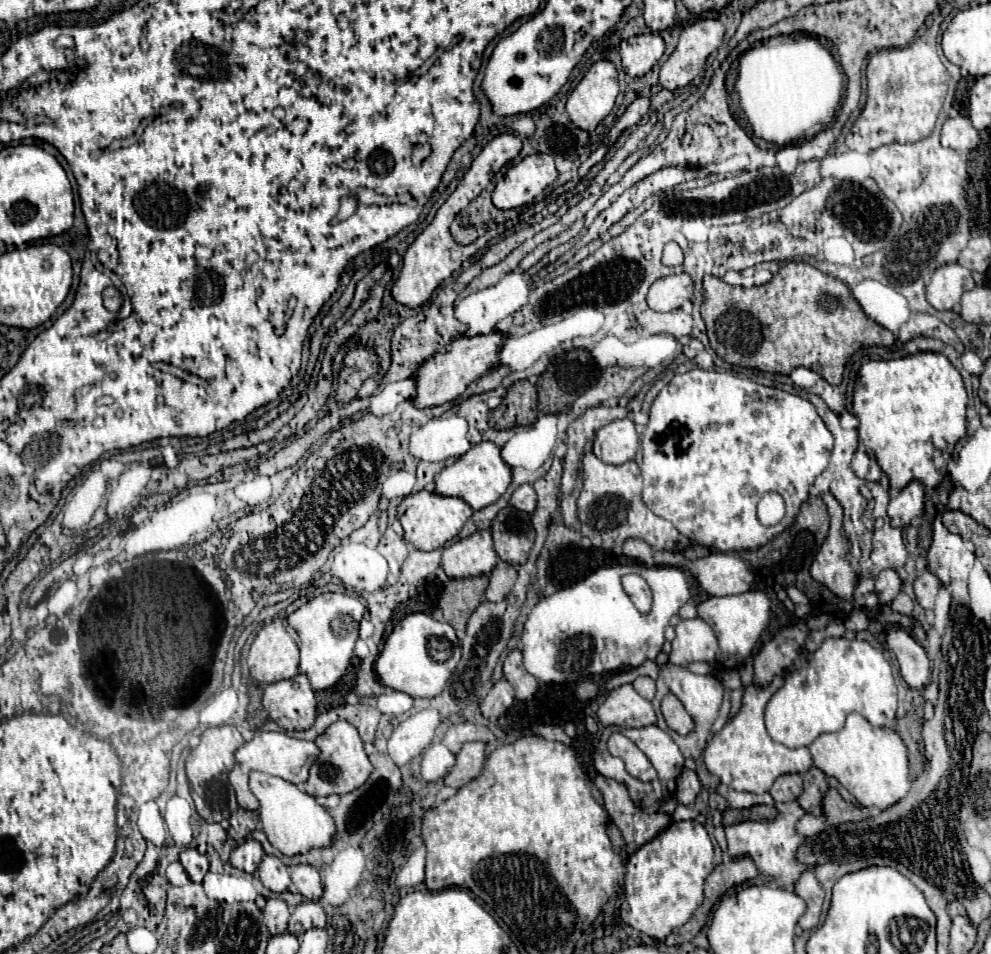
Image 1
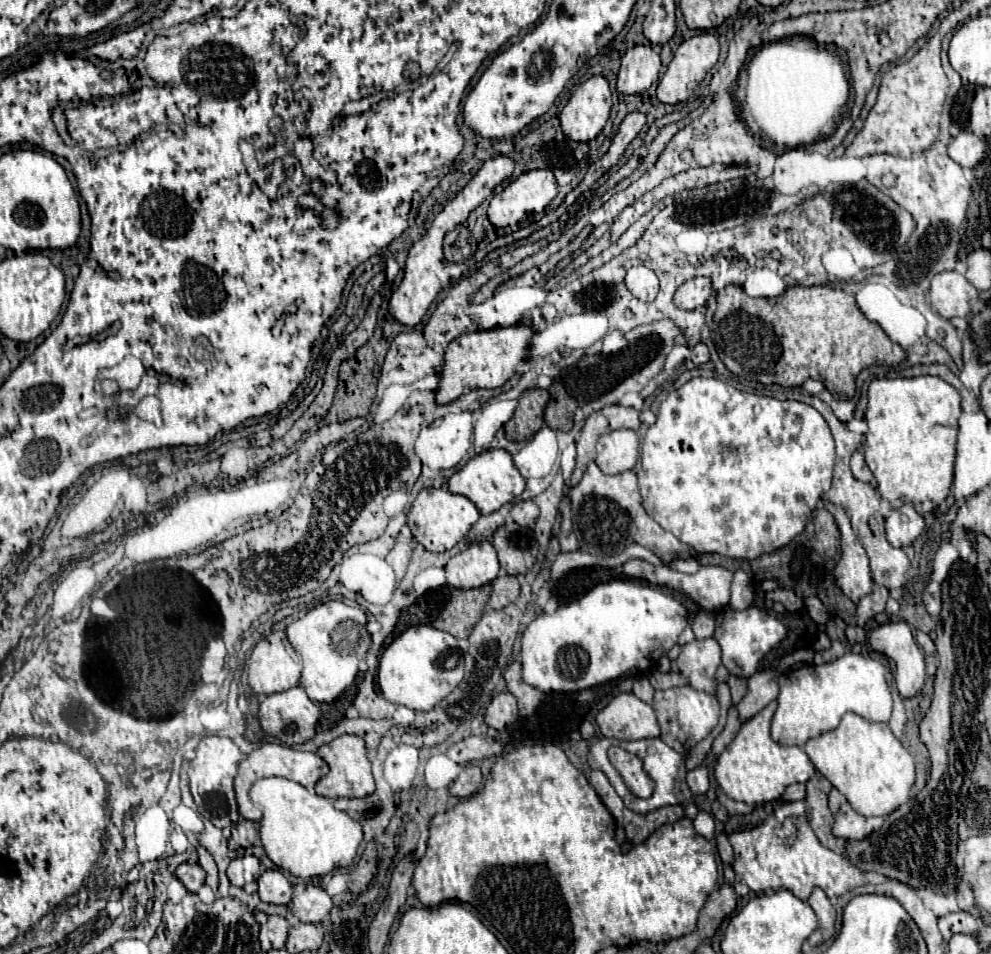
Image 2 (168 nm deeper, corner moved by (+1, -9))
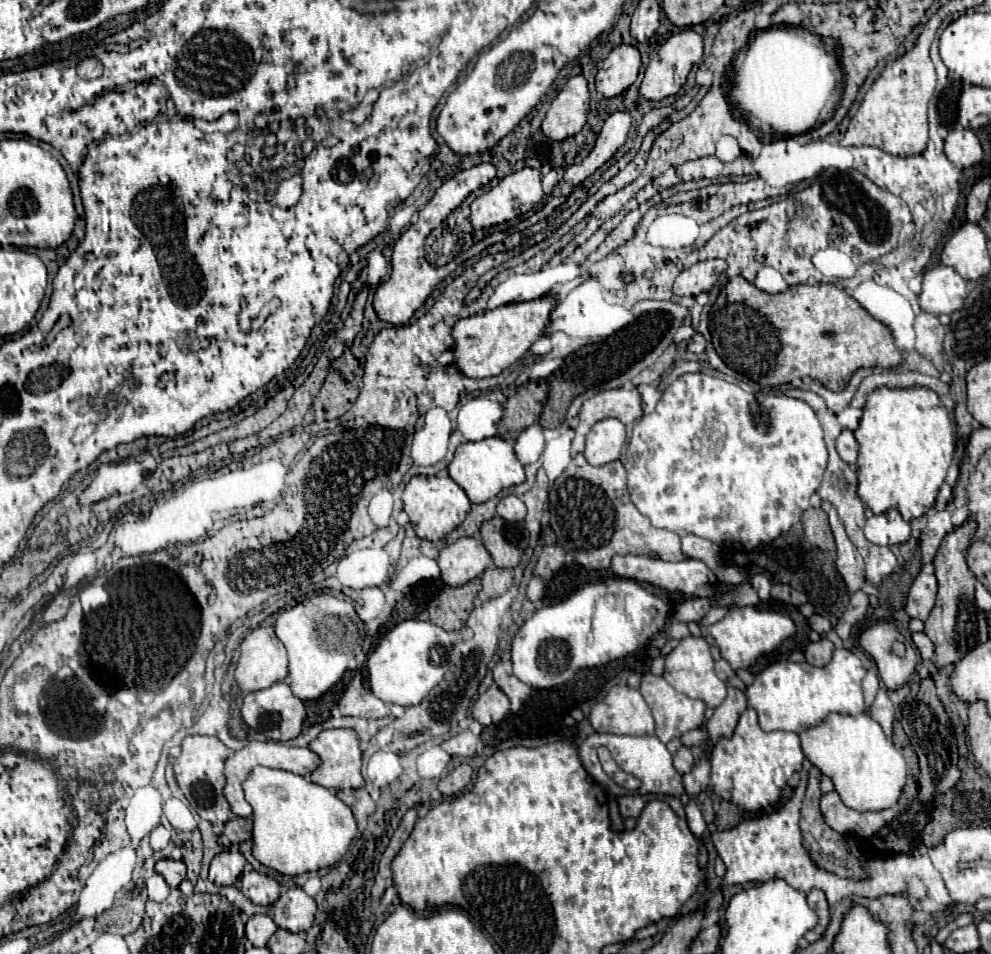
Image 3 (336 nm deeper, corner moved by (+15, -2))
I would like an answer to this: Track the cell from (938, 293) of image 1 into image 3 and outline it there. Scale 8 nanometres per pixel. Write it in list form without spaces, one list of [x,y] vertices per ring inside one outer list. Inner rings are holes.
[[[939,264],[923,276],[923,292],[919,306],[935,316],[953,314],[961,310],[967,298],[965,280],[949,266]]]

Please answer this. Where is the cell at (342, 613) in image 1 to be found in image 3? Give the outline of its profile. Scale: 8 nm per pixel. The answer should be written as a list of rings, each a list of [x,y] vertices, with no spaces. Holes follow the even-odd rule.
[[[319,594],[281,612],[275,620],[275,632],[289,652],[289,686],[293,694],[301,700],[315,700],[343,678],[349,660],[361,652],[359,638],[363,634],[363,622],[349,600]]]

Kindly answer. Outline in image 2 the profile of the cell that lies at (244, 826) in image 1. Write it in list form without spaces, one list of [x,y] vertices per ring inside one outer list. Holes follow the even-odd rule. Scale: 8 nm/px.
[[[245,819],[239,820],[235,829],[239,835],[239,846],[246,849],[259,839],[259,822],[251,822]]]

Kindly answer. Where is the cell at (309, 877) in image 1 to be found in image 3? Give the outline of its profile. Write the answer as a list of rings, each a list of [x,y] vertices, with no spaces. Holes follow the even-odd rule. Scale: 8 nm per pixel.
[[[289,888],[277,904],[271,906],[273,922],[287,932],[307,932],[315,920],[315,900],[301,888]]]

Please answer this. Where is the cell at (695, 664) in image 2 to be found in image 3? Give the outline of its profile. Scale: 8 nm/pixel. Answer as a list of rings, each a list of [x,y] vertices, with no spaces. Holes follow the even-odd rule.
[[[687,636],[683,638],[665,658],[665,672],[663,678],[681,694],[689,696],[689,698],[697,698],[703,700],[709,708],[717,708],[723,698],[725,698],[725,682],[717,678],[715,670],[713,670],[713,656],[709,652],[709,644],[705,642],[705,638],[693,638]]]

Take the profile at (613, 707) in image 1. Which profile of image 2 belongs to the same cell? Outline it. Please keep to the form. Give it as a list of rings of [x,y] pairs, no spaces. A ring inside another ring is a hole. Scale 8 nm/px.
[[[619,693],[613,697],[613,701],[599,711],[595,721],[605,737],[615,737],[621,741],[659,737],[653,707],[637,699],[633,693]]]

